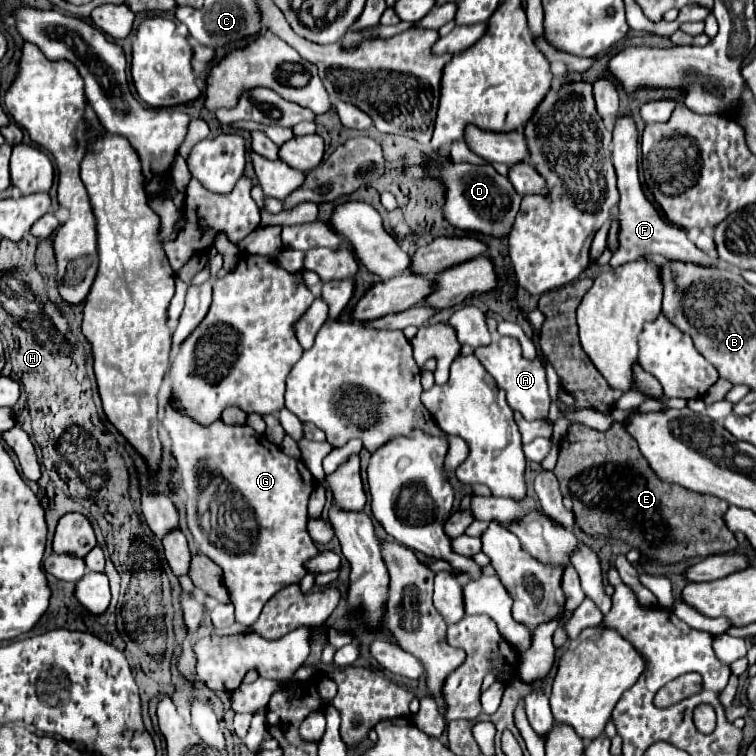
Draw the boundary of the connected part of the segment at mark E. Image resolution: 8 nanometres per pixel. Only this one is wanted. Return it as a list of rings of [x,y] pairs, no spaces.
[[[578,422],[570,424],[560,442],[554,474],[560,482],[560,492],[574,502],[576,524],[594,538],[612,536],[624,540],[638,548],[642,556],[660,564],[728,554],[738,548],[734,534],[722,520],[728,504],[716,496],[696,494],[658,480],[622,422],[614,422],[606,432]]]

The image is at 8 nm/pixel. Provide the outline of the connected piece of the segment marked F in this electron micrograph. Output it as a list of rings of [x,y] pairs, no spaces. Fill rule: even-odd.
[[[618,116],[616,126],[614,126],[614,138],[612,138],[612,162],[618,178],[618,250],[614,252],[610,266],[622,266],[626,262],[634,262],[640,258],[654,258],[662,262],[694,262],[700,266],[718,266],[716,260],[706,256],[702,250],[696,248],[686,236],[686,232],[670,222],[666,222],[658,210],[652,206],[650,200],[646,200],[642,192],[642,184],[638,178],[638,132],[636,124],[630,116]]]

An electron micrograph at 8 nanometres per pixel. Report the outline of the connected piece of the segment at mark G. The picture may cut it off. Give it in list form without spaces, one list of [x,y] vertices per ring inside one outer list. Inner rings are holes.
[[[172,398],[166,402],[166,426],[188,496],[188,528],[200,550],[210,552],[208,556],[222,568],[224,586],[236,606],[236,622],[252,626],[262,606],[284,586],[298,584],[308,572],[304,564],[320,554],[306,524],[306,506],[316,482],[302,460],[286,456],[250,426],[228,426],[222,420],[207,426],[198,424],[176,410]],[[202,472],[212,472],[214,480],[202,480]],[[214,482],[220,482],[216,494]],[[228,488],[240,496],[226,496]]]

